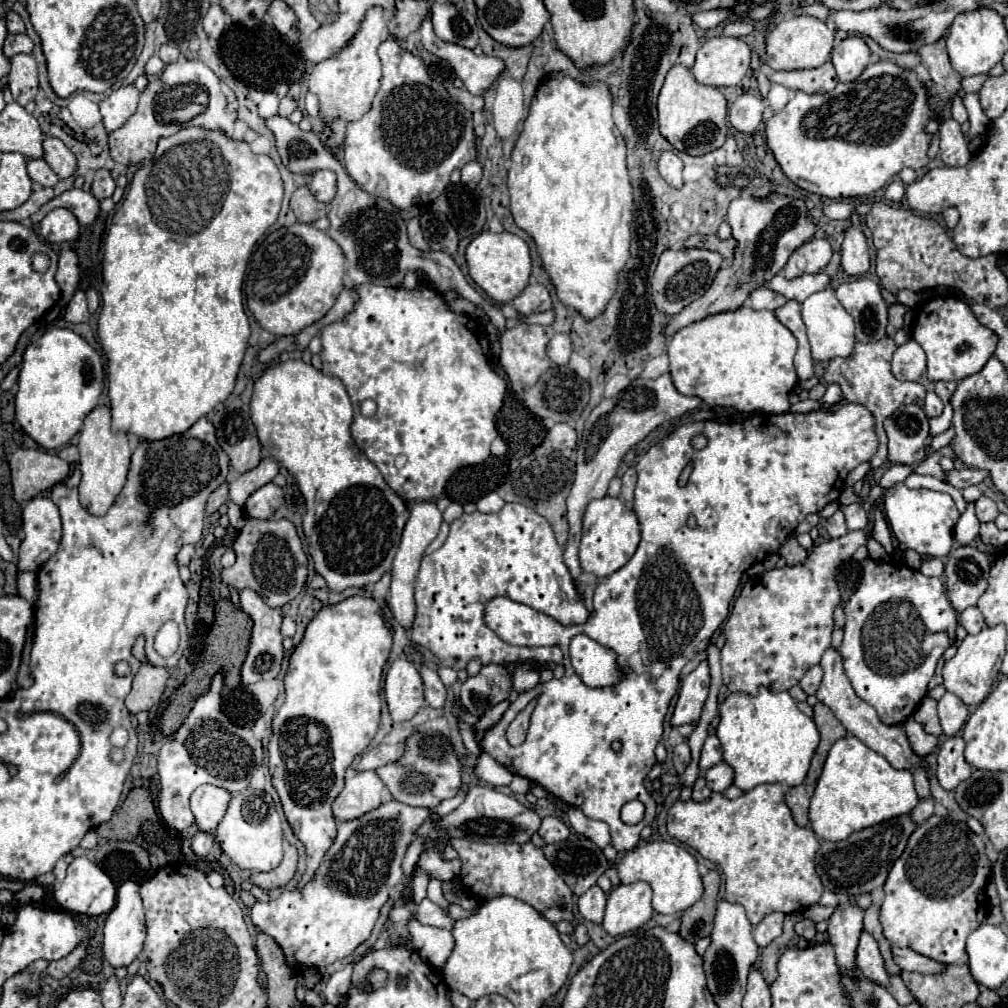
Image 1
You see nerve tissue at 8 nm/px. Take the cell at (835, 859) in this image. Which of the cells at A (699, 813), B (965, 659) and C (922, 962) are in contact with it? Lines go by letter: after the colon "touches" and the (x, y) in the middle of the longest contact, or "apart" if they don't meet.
A: touches (814, 866)
B: apart
C: apart

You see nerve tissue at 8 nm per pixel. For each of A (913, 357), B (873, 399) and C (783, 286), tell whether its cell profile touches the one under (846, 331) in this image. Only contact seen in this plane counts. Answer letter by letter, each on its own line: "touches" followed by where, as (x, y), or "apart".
A: apart
B: touches (843, 357)
C: touches (813, 293)

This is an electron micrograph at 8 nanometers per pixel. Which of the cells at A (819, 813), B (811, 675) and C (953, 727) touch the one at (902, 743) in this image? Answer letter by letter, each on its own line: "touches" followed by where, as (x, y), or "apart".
A: touches (879, 753)
B: touches (821, 679)
C: apart

